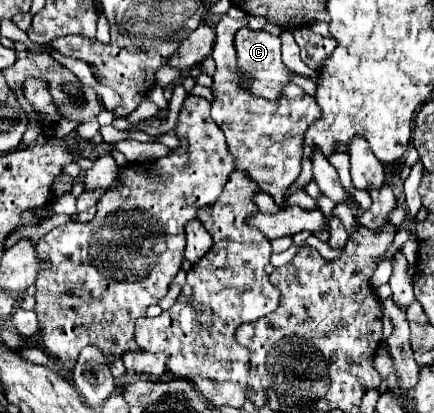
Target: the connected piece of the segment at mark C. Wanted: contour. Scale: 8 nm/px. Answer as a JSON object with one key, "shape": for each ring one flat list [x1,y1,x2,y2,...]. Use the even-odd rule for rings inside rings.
{"shape":[[242,28,236,32,236,46,238,46,238,64,240,70,248,72,254,76,254,80,250,82,250,92,262,98,276,98,280,94,280,90,284,90,284,86,290,82,292,70,288,66,284,66,282,56,280,56,280,36,274,36,266,30,250,30,250,28]]}

